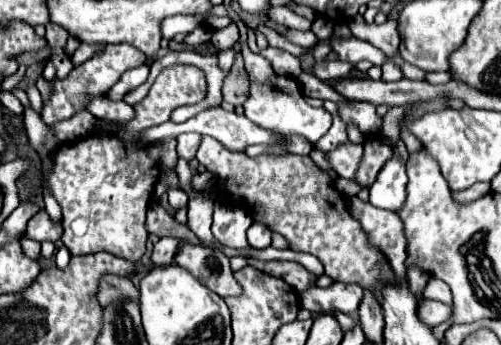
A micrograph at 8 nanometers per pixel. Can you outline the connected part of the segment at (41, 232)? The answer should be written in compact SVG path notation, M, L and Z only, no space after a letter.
M42 209L28 221L26 237L36 241L58 241L62 237L62 223L54 223L50 215Z

